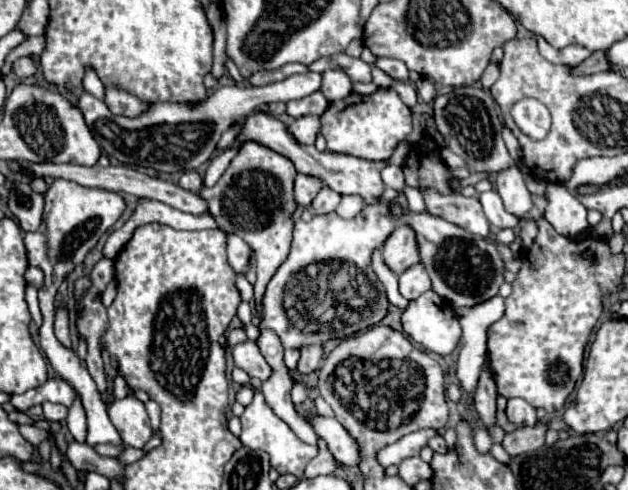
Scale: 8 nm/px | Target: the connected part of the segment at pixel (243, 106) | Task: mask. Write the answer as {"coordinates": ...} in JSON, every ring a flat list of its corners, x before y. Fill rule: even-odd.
{"coordinates":[[305,72,293,74,281,82,273,82,267,86,219,86,211,96,193,104,171,104,171,102,155,102,145,114,137,118,115,116,109,112,105,102,93,98,89,92,79,96,77,108,81,110,93,138,107,152,107,156,117,158,121,164,131,166,149,166,159,172,187,172,199,168,207,162,221,138,221,134,239,118,251,114,255,108,261,108,269,102,289,102,297,98,305,98,317,92,321,86,321,74]]}

